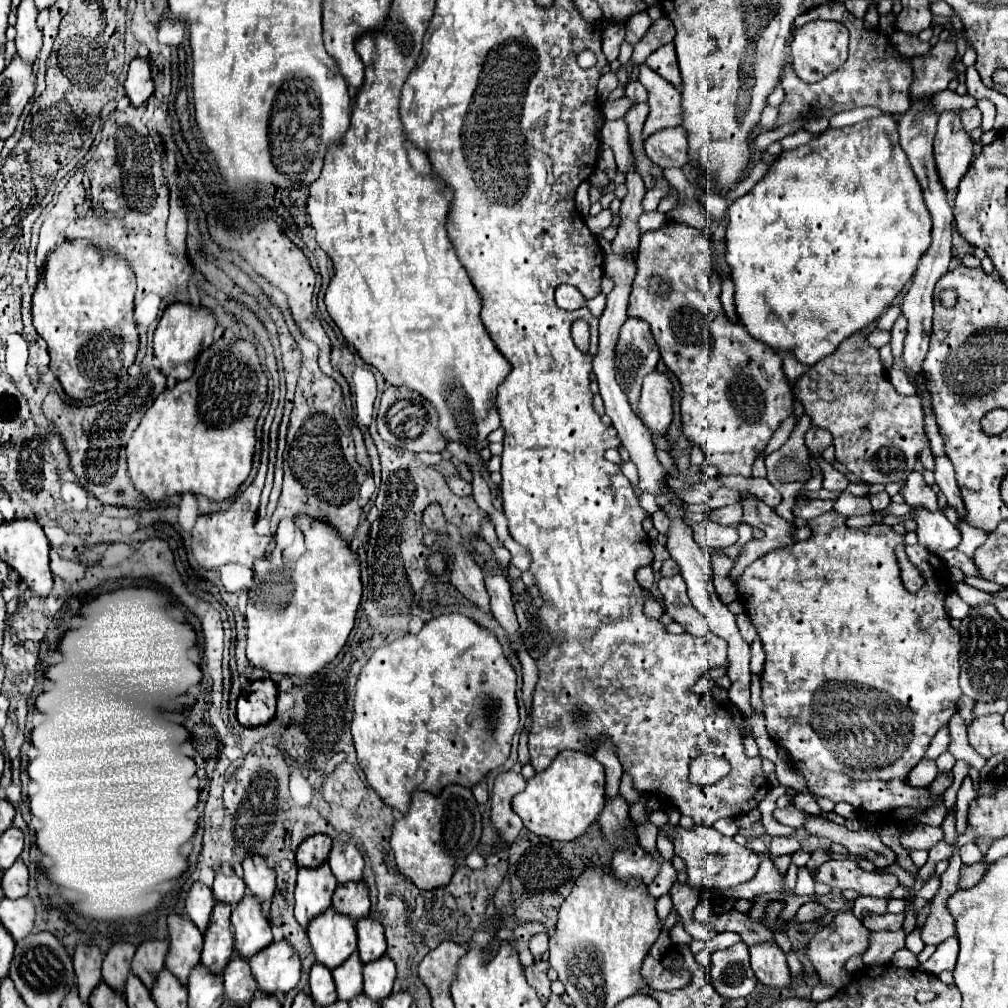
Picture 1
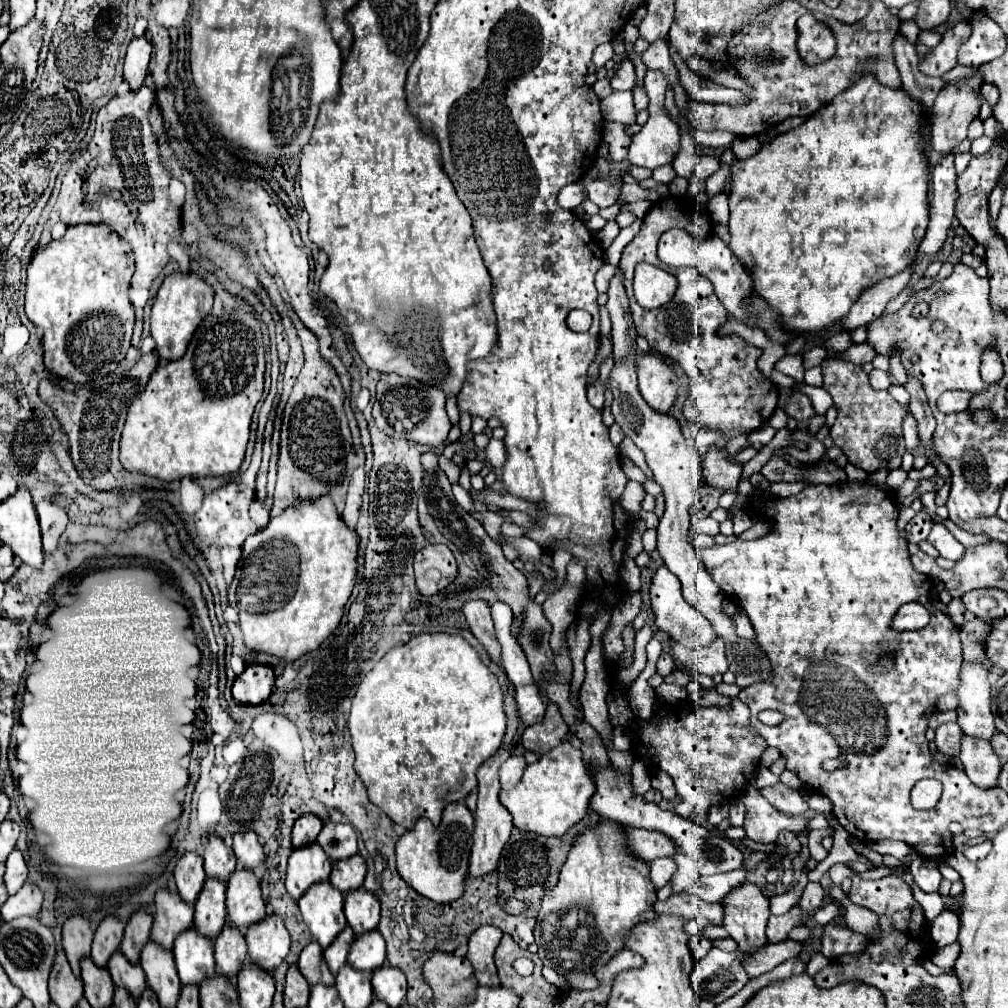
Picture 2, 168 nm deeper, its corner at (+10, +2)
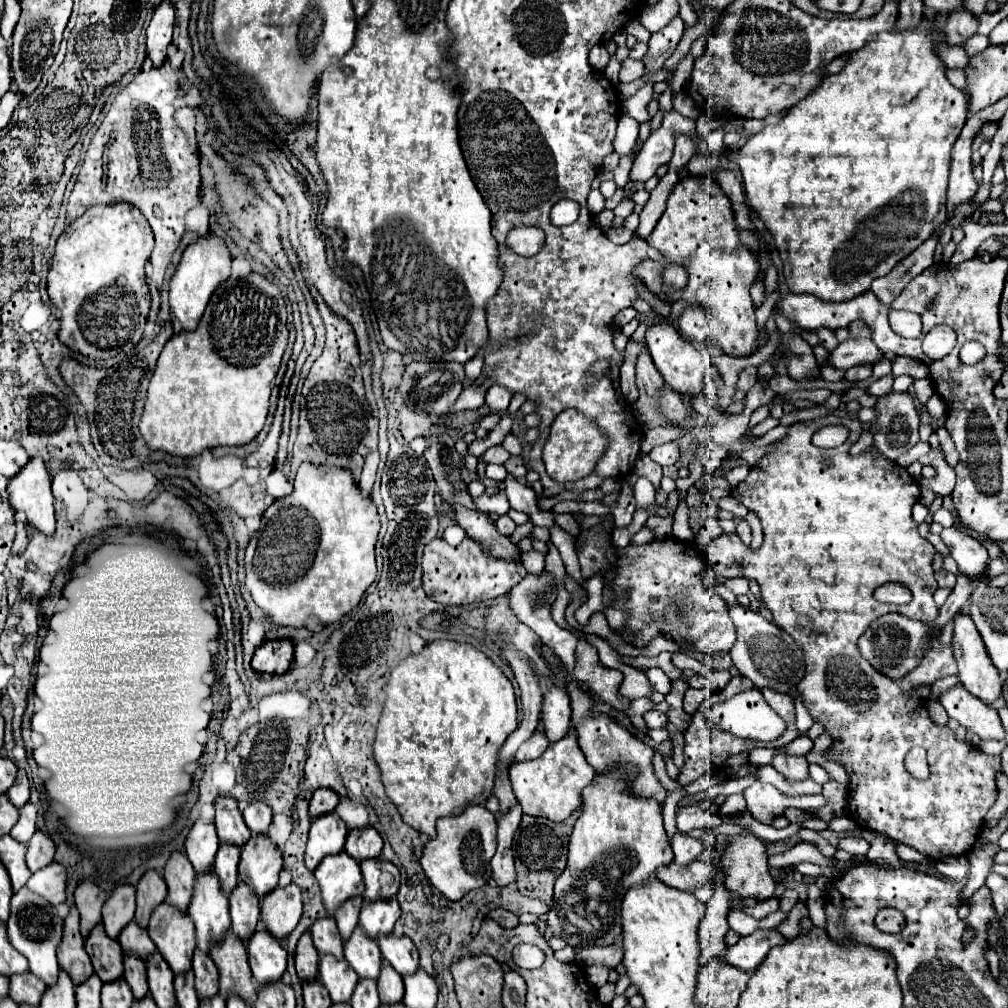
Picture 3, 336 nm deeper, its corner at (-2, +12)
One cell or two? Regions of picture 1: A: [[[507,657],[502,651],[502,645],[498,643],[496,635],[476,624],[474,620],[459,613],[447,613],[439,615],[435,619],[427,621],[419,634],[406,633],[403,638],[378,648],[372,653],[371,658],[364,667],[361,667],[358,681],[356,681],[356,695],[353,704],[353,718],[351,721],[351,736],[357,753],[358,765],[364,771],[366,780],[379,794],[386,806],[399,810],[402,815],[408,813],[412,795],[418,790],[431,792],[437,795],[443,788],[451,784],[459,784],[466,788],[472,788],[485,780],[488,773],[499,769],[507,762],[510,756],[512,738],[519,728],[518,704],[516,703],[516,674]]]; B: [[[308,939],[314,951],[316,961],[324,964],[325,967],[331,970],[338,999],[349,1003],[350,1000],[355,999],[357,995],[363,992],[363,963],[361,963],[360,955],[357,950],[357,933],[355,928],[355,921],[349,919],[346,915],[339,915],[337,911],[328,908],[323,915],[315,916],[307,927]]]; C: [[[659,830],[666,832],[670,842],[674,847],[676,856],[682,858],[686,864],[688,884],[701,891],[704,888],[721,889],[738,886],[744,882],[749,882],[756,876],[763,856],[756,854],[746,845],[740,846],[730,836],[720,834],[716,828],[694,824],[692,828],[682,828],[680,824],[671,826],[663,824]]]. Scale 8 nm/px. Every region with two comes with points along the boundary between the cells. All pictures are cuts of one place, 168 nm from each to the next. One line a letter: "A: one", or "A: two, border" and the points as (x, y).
A: one
B: two, border (356, 948), (344, 960), (331, 971)
C: one

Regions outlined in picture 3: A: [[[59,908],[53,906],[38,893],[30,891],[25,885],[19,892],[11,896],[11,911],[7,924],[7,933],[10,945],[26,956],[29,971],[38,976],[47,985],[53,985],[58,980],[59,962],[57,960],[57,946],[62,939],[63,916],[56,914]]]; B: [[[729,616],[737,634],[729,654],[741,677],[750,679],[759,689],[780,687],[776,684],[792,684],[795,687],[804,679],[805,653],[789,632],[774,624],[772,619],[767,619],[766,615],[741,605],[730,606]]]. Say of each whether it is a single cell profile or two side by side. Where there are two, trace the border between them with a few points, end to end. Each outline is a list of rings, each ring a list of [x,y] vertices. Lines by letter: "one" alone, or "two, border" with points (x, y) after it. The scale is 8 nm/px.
A: one
B: one

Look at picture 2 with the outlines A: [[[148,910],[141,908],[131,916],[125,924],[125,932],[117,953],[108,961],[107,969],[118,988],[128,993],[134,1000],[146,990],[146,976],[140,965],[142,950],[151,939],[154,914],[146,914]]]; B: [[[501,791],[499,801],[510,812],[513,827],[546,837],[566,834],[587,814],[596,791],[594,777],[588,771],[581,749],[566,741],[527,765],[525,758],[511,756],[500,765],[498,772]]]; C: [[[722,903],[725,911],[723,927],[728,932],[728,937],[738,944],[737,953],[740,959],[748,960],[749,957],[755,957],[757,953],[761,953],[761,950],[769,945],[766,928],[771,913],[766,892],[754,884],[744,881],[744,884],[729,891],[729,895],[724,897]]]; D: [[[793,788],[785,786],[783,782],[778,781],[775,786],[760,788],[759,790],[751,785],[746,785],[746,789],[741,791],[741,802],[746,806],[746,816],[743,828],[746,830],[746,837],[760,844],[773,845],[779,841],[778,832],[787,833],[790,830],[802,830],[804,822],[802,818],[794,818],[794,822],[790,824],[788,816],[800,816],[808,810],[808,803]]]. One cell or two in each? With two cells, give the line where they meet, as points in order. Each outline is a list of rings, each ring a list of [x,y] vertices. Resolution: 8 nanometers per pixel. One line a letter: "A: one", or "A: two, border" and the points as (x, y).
A: two, border (119, 950), (131, 964), (139, 965)
B: two, border (527, 765), (517, 783), (502, 792)
C: one
D: two, border (758, 790), (757, 792), (762, 797), (787, 816)

